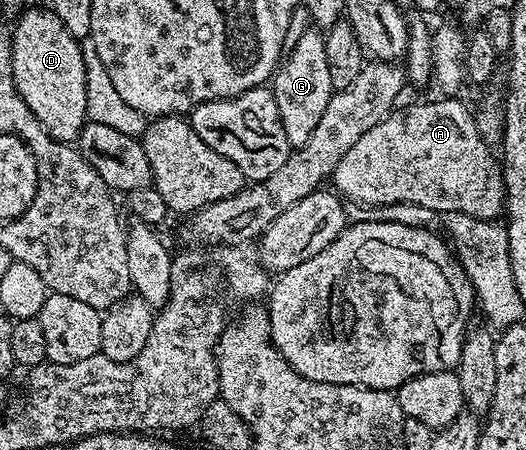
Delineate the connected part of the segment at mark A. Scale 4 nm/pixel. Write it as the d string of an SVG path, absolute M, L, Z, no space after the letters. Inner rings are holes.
M456 97L442 98L397 108L362 135L335 168L332 176L335 190L349 202L352 200L369 207L404 202L430 208L437 215L462 211L478 219L497 220L505 212L507 202L503 168L497 156L495 159L492 155L493 148L478 135L473 110L454 99Z

